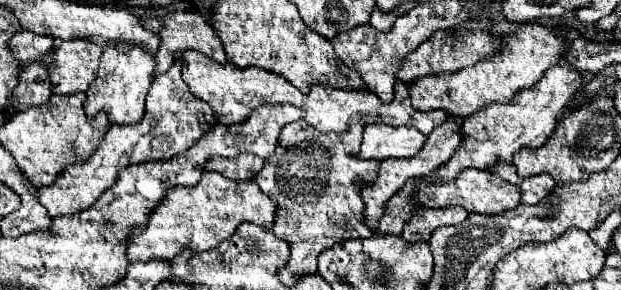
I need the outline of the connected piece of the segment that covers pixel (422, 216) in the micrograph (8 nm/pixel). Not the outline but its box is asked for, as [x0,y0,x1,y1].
[403,206,469,242]

